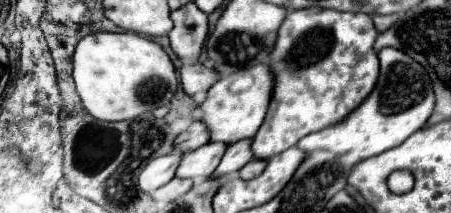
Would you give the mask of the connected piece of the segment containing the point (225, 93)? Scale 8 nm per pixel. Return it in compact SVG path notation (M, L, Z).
M257 64L255 68L243 68L243 72L233 72L217 80L209 90L207 98L199 104L201 116L199 120L207 126L213 142L235 144L245 138L253 138L263 124L267 104L271 100L271 72L267 72L267 64Z

